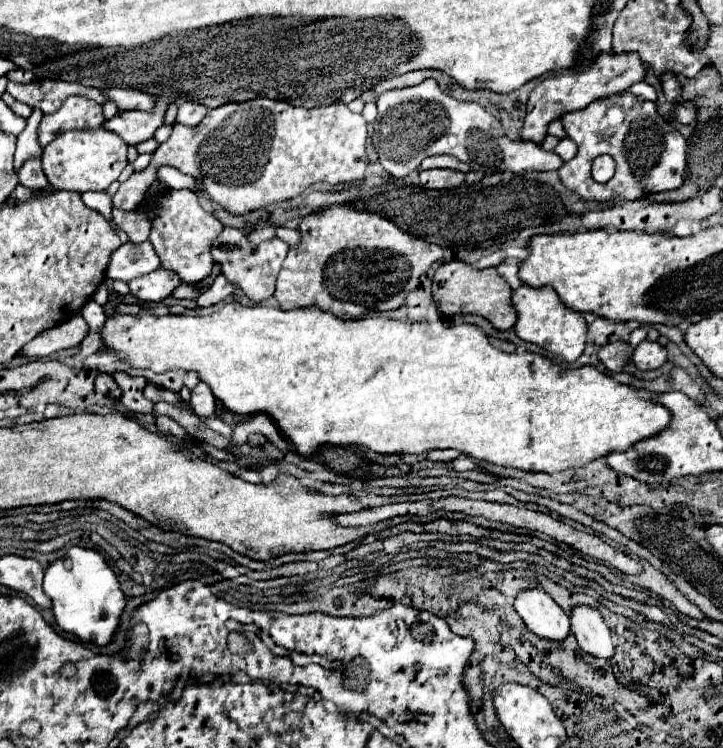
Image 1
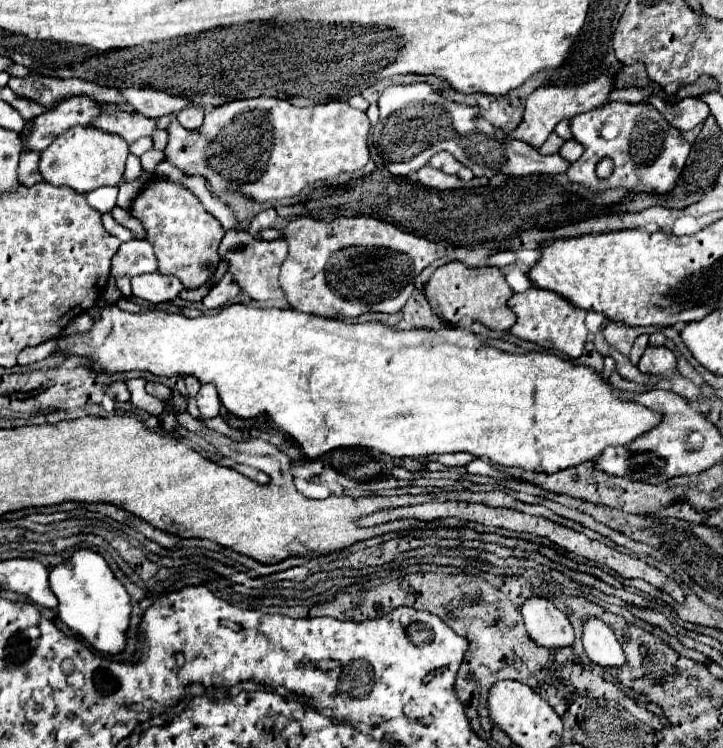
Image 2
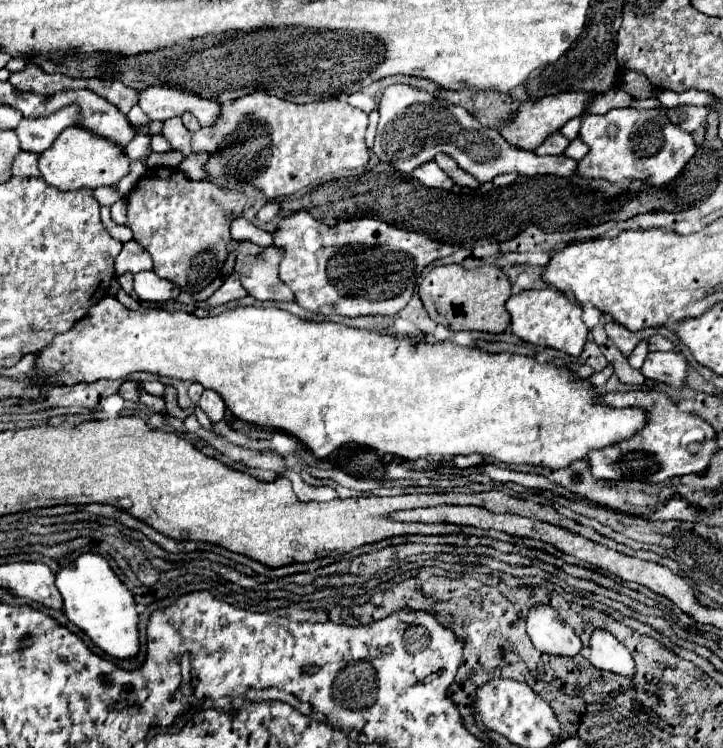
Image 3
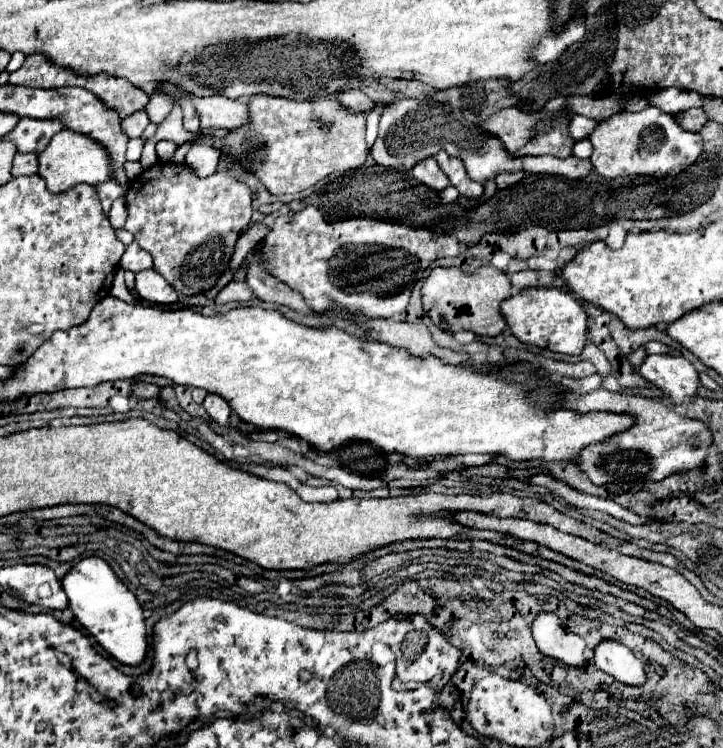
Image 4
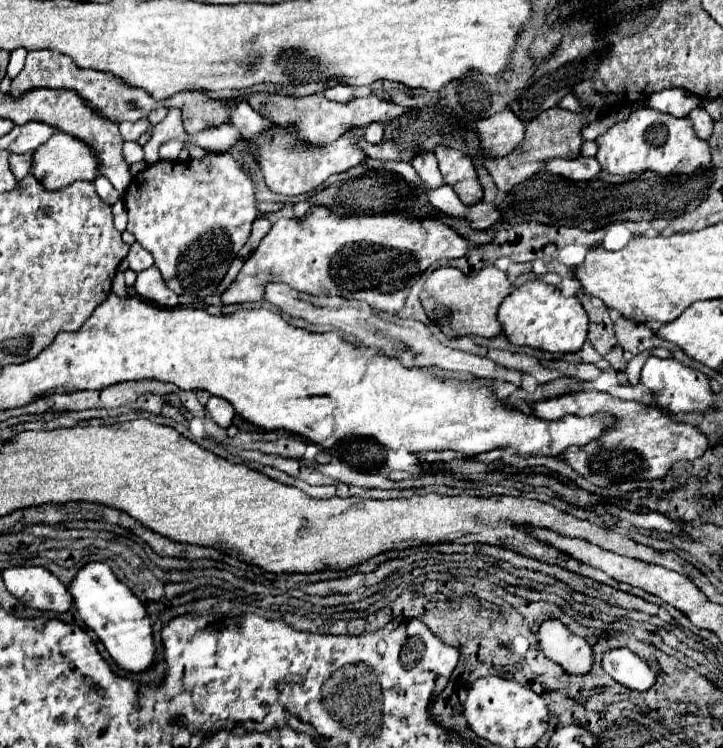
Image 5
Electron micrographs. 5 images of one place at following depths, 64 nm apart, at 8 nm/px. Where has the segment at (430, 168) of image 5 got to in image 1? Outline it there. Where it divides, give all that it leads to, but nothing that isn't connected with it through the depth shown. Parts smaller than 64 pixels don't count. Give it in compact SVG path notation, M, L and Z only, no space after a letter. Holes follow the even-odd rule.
M422 170L420 172L420 184L424 188L432 190L446 190L446 188L456 188L464 182L464 174L452 172L452 170Z

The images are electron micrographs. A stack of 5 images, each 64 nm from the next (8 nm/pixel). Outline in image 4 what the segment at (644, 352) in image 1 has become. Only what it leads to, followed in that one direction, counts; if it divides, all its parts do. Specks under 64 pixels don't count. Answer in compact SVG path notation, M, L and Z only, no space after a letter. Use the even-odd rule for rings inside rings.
M660 354L660 356L648 356L644 360L644 364L640 366L640 374L644 380L648 380L652 386L656 386L658 390L664 392L664 396L672 402L672 404L684 404L684 400L692 400L698 396L698 388L700 388L700 378L696 368L682 356L668 356L668 354Z

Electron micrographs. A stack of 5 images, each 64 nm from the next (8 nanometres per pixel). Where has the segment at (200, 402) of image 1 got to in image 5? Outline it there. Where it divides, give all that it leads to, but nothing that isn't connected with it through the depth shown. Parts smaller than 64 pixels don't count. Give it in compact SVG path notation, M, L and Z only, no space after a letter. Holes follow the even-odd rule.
M212 396L212 398L208 400L206 410L208 410L208 414L212 416L212 420L214 420L218 426L222 426L222 428L232 426L234 416L236 416L234 406L232 406L228 400L224 400L224 398L216 398L216 396Z

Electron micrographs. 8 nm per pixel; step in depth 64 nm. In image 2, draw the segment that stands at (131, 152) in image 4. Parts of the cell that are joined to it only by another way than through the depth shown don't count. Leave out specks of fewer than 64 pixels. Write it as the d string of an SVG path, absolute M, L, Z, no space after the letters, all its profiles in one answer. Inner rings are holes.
M148 136L148 138L142 138L142 140L136 140L136 142L130 144L130 152L132 152L134 156L142 156L142 154L148 152L148 150L152 150L152 138L150 138L150 136Z

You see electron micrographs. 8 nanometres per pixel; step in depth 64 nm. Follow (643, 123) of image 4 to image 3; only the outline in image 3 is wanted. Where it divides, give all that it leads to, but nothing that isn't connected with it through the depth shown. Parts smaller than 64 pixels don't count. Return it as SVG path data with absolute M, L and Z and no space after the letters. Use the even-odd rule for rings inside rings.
M620 108L610 110L604 116L586 114L582 116L580 138L590 146L588 156L580 162L578 176L584 178L604 178L608 182L622 182L624 178L648 180L654 188L670 184L676 174L686 166L686 162L696 154L696 142L692 134L674 126L662 108L634 110ZM614 126L616 132L610 136L606 130Z

